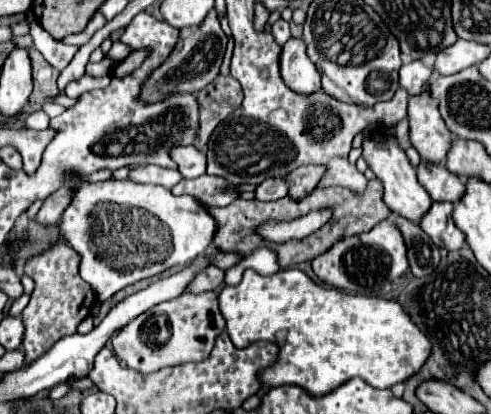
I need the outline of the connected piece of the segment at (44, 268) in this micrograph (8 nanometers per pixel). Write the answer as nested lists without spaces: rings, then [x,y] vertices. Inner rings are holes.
[[[55,245],[55,249],[49,249],[43,257],[35,257],[35,261],[23,267],[25,275],[35,279],[31,301],[21,313],[21,321],[25,325],[25,335],[21,343],[25,353],[25,365],[45,355],[61,337],[77,333],[79,323],[91,315],[97,295],[93,287],[81,279],[79,263],[81,263],[81,257],[77,251],[73,251],[73,247]]]

